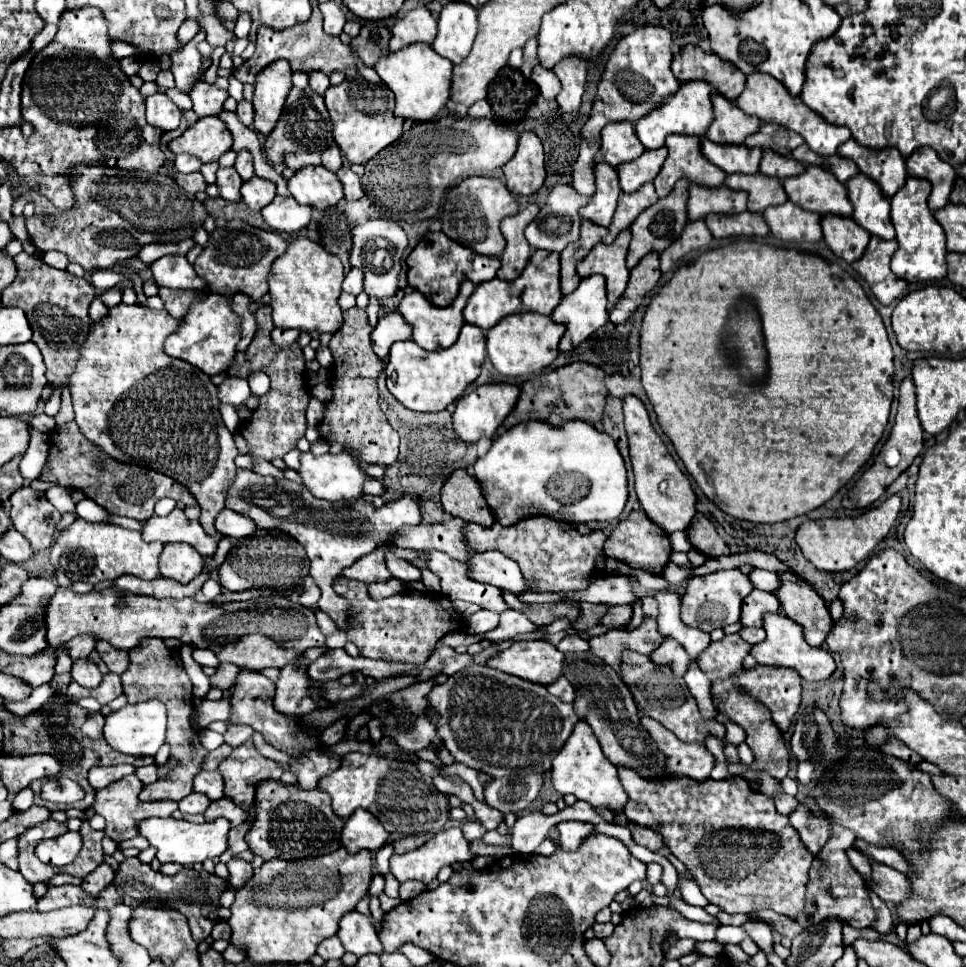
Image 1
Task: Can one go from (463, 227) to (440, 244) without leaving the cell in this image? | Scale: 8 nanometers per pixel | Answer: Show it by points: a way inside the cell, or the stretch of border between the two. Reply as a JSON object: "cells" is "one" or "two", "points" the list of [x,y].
{"cells":"two","points":[[442,231],[451,240],[470,248],[477,254],[500,257]]}

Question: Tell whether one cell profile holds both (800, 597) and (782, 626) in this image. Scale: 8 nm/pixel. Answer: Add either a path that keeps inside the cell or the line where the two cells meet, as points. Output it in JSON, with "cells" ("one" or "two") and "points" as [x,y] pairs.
{"cells":"two","points":[[781,612],[797,622],[797,624],[801,624],[804,628],[805,640],[811,646],[825,647]]}

